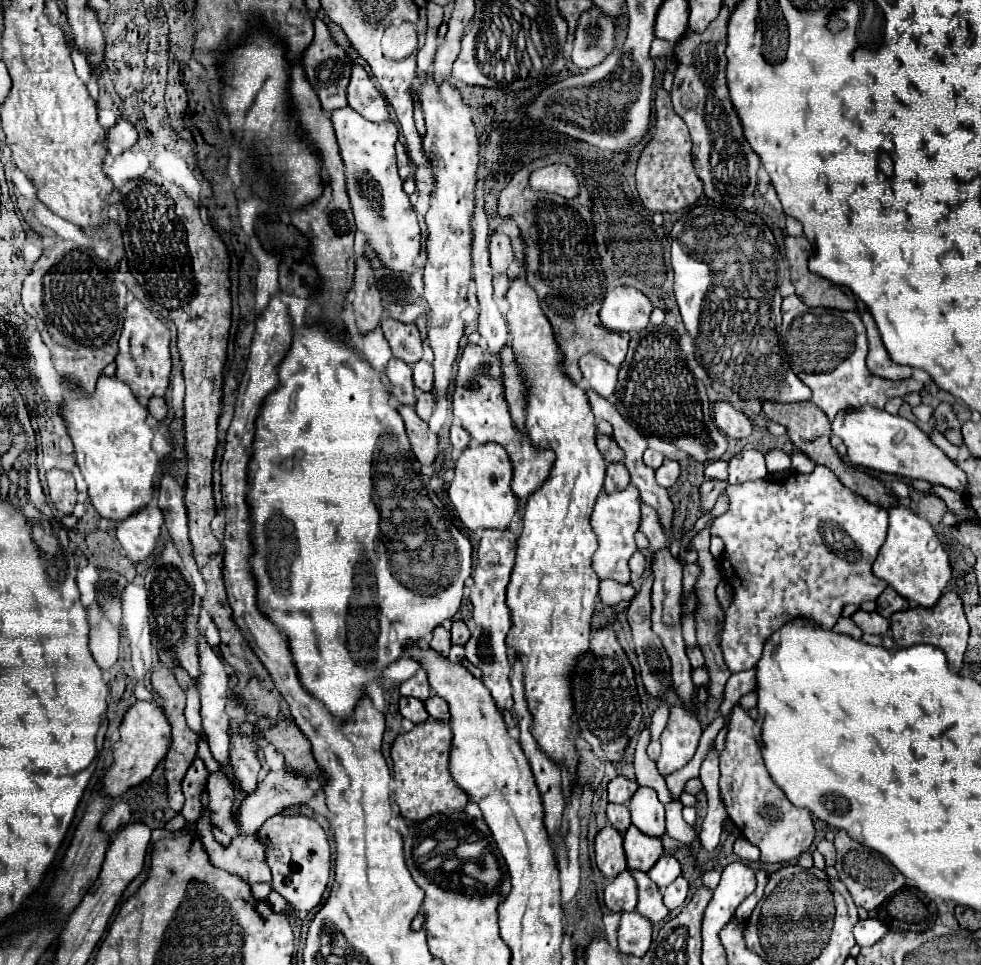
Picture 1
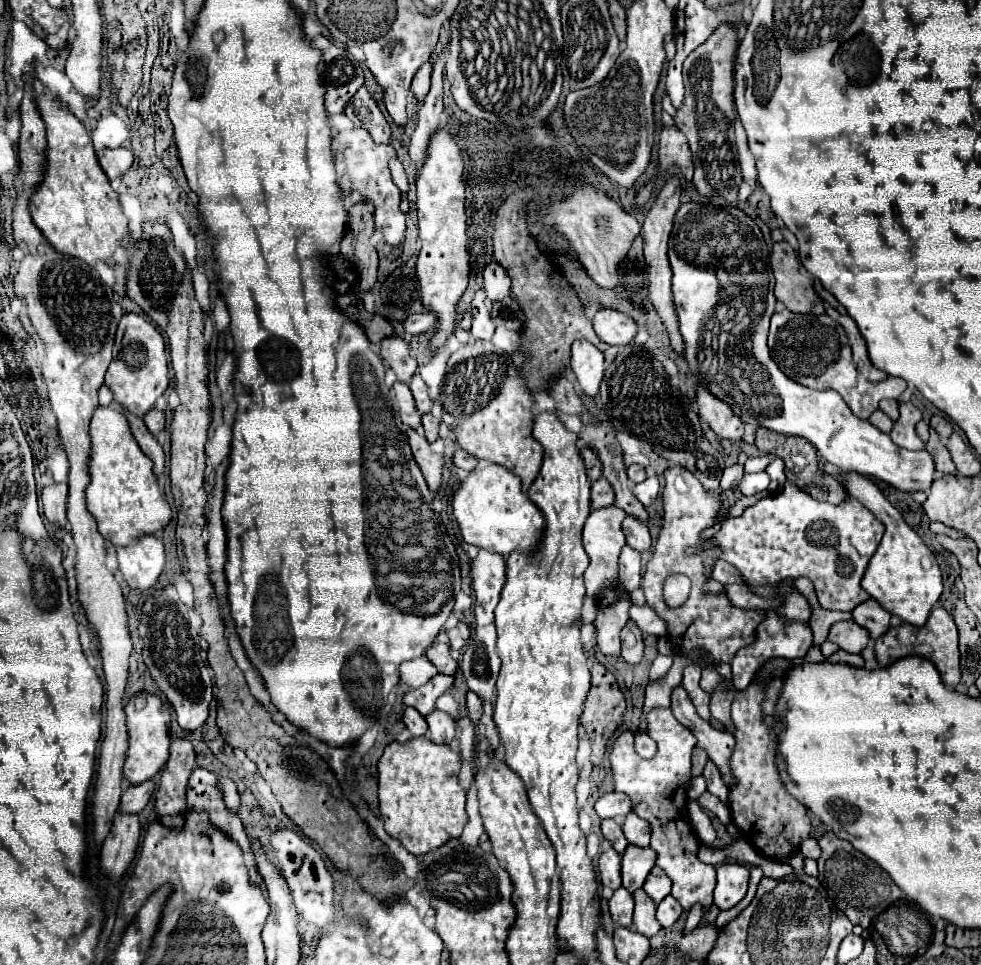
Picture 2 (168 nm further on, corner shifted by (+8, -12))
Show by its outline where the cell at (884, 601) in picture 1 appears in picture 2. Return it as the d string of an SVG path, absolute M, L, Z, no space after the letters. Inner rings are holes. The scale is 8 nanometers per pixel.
M872 598L858 604L858 608L852 610L852 618L858 626L866 628L870 638L874 640L880 638L888 630L888 622L890 622L890 614Z

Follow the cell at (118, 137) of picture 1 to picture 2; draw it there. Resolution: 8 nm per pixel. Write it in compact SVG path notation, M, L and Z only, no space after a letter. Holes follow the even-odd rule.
M104 148L98 152L98 162L110 180L118 178L132 166L132 152L128 148Z

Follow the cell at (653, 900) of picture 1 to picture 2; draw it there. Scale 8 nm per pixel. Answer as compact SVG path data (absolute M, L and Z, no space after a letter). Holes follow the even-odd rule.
M640 888L634 892L634 902L636 902L636 908L634 908L634 930L644 934L646 938L652 938L658 930L660 930L660 924L654 916L656 912L656 904L652 902L652 898Z

